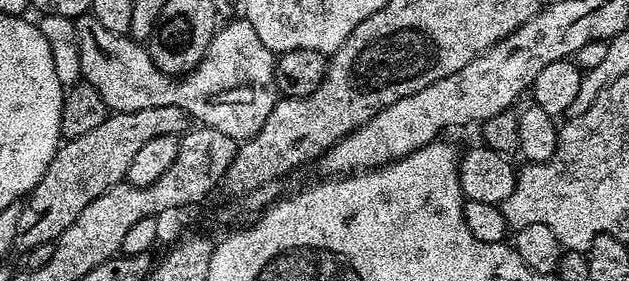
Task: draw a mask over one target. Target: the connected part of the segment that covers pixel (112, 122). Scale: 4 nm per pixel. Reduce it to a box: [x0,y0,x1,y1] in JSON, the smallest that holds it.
[16,104,190,254]

